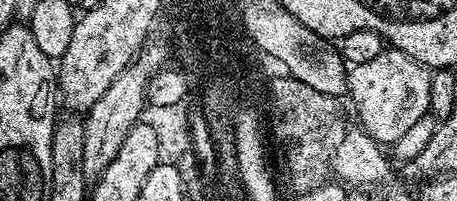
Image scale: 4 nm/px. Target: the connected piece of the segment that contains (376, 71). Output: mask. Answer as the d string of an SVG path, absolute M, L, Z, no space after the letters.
M387 47L370 61L351 67L347 93L351 95L360 128L380 145L393 145L421 117L430 112L432 70L399 50Z

